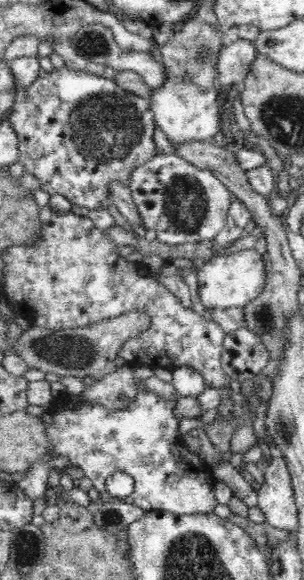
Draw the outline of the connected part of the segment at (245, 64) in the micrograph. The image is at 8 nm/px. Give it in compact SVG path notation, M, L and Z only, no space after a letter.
M249 39L233 41L231 45L223 46L218 53L217 77L219 78L219 96L229 90L232 85L242 85L249 75L255 59L259 55L258 46Z

